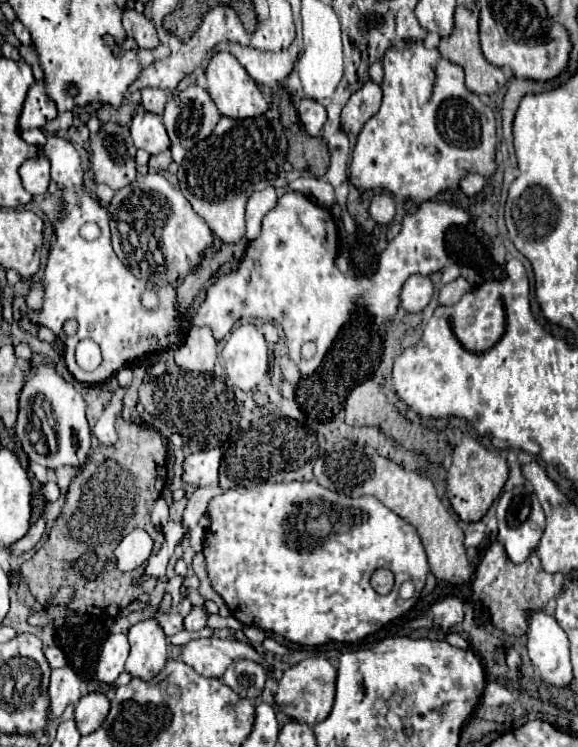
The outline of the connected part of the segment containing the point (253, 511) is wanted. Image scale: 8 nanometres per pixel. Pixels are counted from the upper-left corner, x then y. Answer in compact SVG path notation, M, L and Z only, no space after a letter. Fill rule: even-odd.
M314 479L312 481L290 481L290 483L260 483L254 487L236 487L236 489L226 489L222 495L214 497L208 503L206 515L210 519L210 527L206 529L204 535L204 557L206 557L206 567L208 567L208 577L212 581L212 587L218 591L218 595L226 601L230 613L244 625L252 625L252 627L260 627L264 631L274 631L276 635L282 635L284 639L292 641L292 643L300 643L300 645L308 645L308 647L316 647L316 645L324 645L324 643L356 643L372 633L376 633L378 629L382 629L386 623L402 617L416 601L418 601L418 593L426 583L426 575L430 573L428 569L428 559L422 547L422 541L416 533L416 529L412 525L408 525L404 519L400 519L396 513L392 513L386 505L382 505L376 497L360 497L360 499L352 499L352 497L344 497L338 495L336 491L328 491L322 485L318 485ZM386 567L396 575L396 583L394 589L388 595L378 595L372 585L370 585L370 575L380 569ZM404 581L412 581L414 583L414 597L412 599L400 599L398 589Z

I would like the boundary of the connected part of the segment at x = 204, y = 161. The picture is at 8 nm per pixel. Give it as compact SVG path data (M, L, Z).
M222 117L212 131L210 137L194 145L192 149L186 151L184 161L180 163L178 169L178 183L180 191L192 205L192 209L206 221L206 225L212 229L212 235L218 237L222 243L238 243L244 233L244 209L246 201L254 191L262 191L266 187L284 187L284 163L286 163L286 153L288 153L288 141L286 133L280 125L280 121L270 121L268 117L256 117L256 119L230 119Z

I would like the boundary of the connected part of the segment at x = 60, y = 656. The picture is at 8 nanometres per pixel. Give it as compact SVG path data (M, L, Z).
M46 647L46 649L44 649L44 655L46 655L46 659L48 659L48 663L50 663L52 669L66 665L64 653L62 653L58 647Z

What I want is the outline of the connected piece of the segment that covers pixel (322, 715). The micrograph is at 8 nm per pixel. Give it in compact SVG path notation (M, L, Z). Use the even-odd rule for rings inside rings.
M312 657L312 659L300 661L298 665L284 671L282 679L278 681L276 703L288 717L292 717L300 723L316 725L328 717L328 713L334 705L334 689L336 689L336 667L326 659Z

